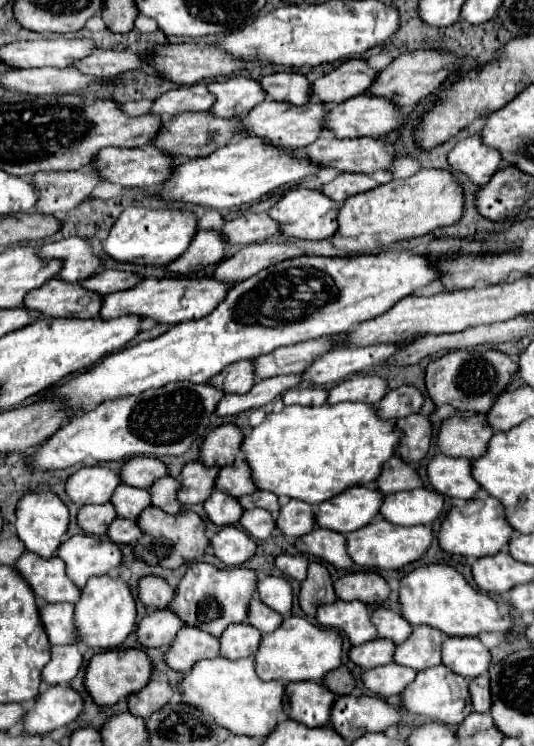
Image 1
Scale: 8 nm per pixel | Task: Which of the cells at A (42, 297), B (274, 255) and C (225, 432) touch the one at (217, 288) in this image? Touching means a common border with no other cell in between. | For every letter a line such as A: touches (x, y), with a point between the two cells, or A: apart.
A: touches (101, 306)
B: touches (224, 279)
C: apart

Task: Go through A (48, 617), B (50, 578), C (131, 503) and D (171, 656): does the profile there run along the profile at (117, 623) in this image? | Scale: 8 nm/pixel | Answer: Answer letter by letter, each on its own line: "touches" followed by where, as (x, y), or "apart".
A: touches (73, 624)
B: touches (78, 597)
C: apart
D: apart

